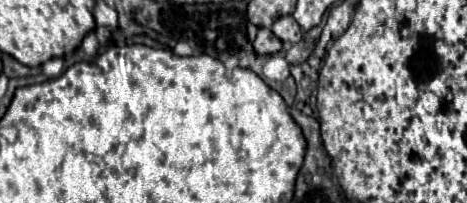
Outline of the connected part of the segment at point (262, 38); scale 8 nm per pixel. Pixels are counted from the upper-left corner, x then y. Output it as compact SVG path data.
M261 27L259 33L257 33L257 39L255 39L255 51L259 55L271 55L271 53L277 53L283 49L283 43L281 39L277 39L271 29L265 29Z

